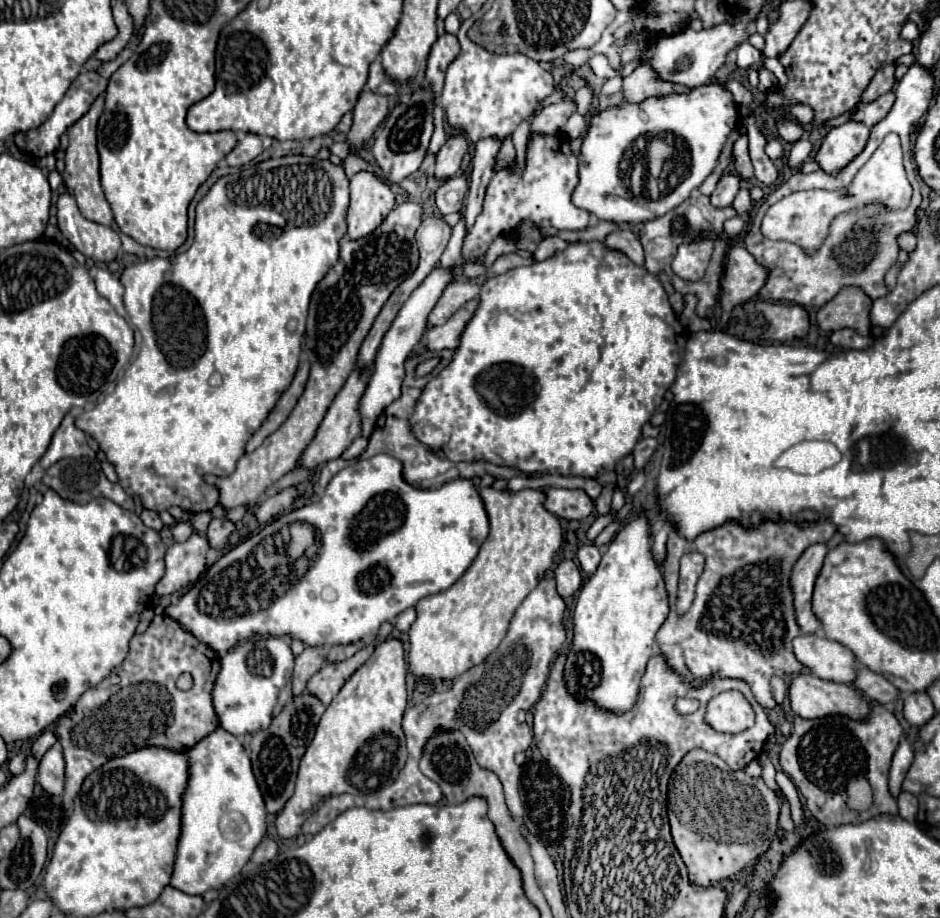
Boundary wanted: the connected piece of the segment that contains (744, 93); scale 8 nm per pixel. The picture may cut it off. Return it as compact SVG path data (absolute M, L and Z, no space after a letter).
M727 80L727 82L723 82L721 86L731 92L735 104L751 104L751 100L753 100L751 92L749 92L743 84L739 84L737 80Z

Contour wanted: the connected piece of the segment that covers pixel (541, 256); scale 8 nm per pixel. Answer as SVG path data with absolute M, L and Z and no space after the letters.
M549 236L549 238L543 238L539 244L537 244L537 250L533 252L533 260L541 262L549 256L553 256L557 250L563 250L567 246L567 242L563 242L561 238L557 236Z

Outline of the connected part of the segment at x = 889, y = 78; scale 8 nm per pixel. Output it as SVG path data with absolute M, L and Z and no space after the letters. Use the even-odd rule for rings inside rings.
M891 62L891 64L887 64L887 66L881 66L881 68L875 72L875 76L871 78L871 82L869 82L869 86L867 86L865 94L863 94L863 102L865 102L865 104L867 104L867 102L873 102L873 100L879 98L881 94L893 90L893 86L895 86L895 68L897 68L897 64Z

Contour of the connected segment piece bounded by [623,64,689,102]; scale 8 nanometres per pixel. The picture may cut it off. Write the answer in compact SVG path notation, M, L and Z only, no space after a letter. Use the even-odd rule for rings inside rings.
M649 64L639 66L631 76L623 78L623 96L627 102L643 102L643 98L659 98L659 94L675 94L687 90L687 86L659 80Z

